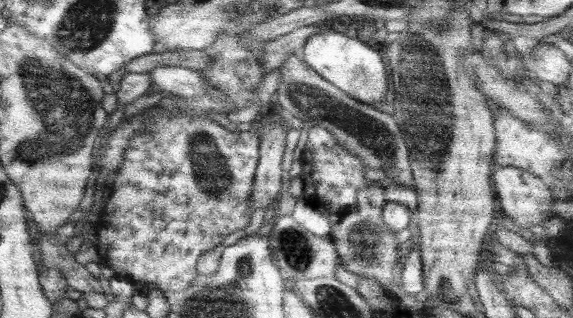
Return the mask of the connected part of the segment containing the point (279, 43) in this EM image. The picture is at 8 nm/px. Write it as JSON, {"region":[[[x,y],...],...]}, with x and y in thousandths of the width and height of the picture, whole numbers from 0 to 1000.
{"region":[[[539,79],[522,85],[506,104],[490,110],[464,138],[459,138],[455,189],[462,211],[462,230],[489,211],[501,179],[511,167],[525,164],[534,126],[550,104],[579,94],[576,79]]]}

